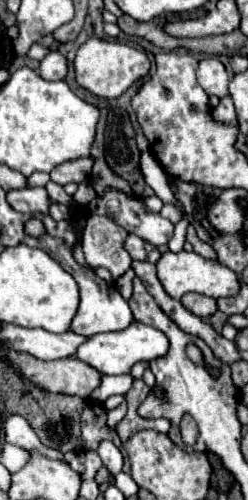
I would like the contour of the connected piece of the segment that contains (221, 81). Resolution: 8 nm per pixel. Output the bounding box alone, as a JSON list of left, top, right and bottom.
[196,58,228,98]

